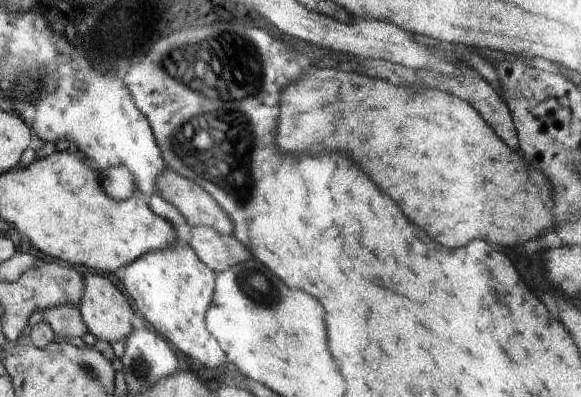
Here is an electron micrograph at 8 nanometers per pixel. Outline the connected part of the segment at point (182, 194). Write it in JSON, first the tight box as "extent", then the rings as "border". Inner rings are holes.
{"extent":[155,168,233,234],"border":[[[165,168],[155,181],[157,194],[179,209],[189,226],[208,226],[221,234],[231,234],[233,223],[219,203],[197,183]]]}

